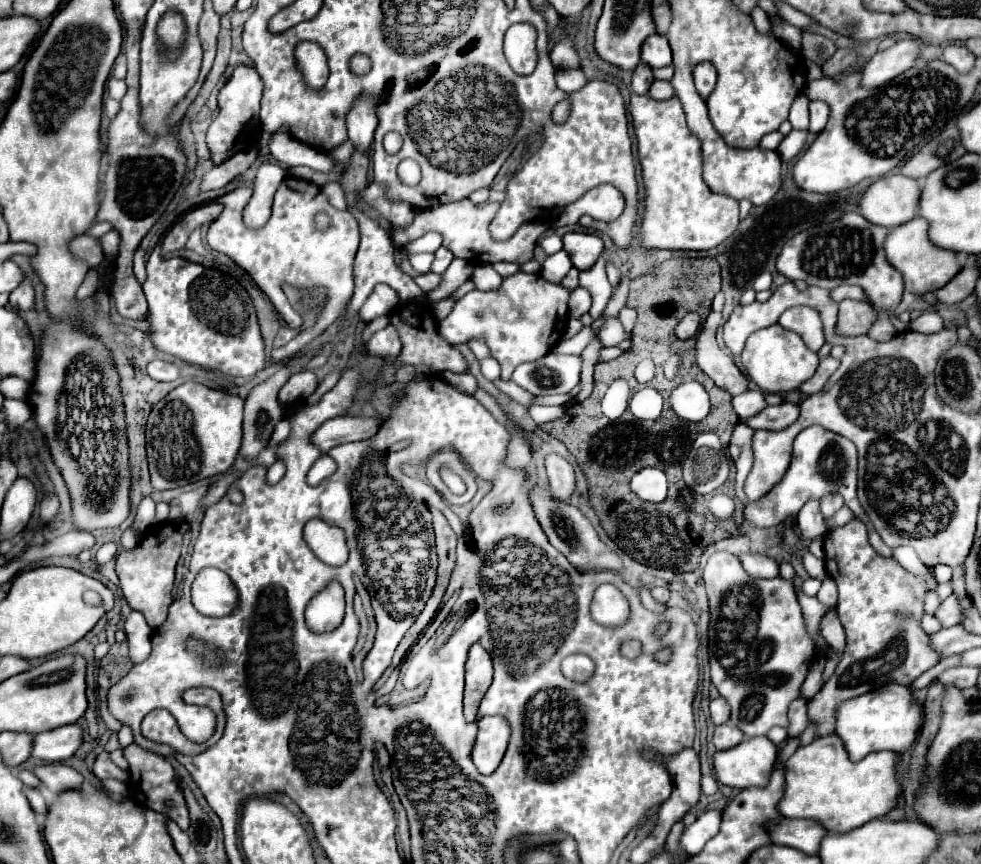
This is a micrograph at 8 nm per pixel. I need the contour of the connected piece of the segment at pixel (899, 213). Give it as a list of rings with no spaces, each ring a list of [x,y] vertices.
[[[902,174],[884,176],[868,186],[860,200],[860,214],[878,226],[894,228],[916,216],[918,210],[918,180]]]

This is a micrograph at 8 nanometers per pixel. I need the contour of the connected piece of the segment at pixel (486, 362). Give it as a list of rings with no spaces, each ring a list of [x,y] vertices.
[[[492,356],[480,360],[480,370],[482,370],[482,374],[484,374],[488,380],[496,380],[496,378],[500,376],[500,366],[498,366],[498,362],[496,362]]]

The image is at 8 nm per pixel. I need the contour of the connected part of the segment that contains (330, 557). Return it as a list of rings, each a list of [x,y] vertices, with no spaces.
[[[320,518],[306,522],[304,540],[310,550],[322,558],[324,564],[342,566],[348,560],[348,548],[344,540],[344,532],[338,526],[332,526]]]

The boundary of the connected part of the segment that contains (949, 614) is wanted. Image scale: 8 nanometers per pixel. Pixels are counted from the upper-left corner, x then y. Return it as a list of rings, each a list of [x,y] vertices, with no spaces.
[[[954,594],[948,596],[948,598],[940,604],[936,616],[938,616],[938,620],[942,622],[944,628],[950,628],[950,626],[954,626],[954,624],[960,624],[960,622],[962,622],[962,616],[964,616],[964,614],[962,614],[962,606],[960,606],[960,600],[958,600]]]

